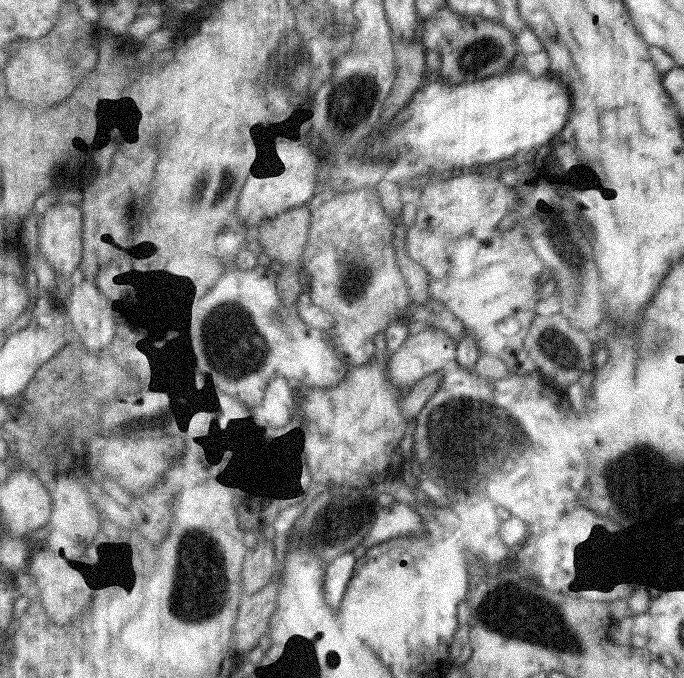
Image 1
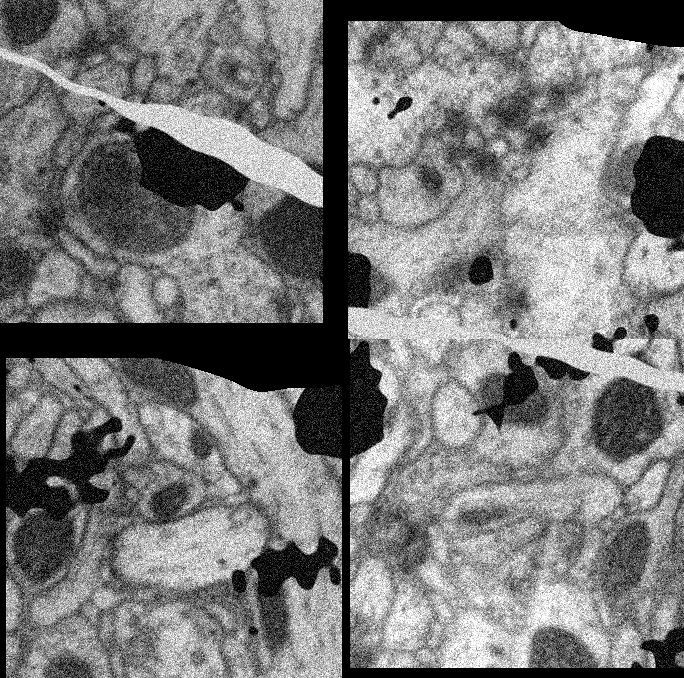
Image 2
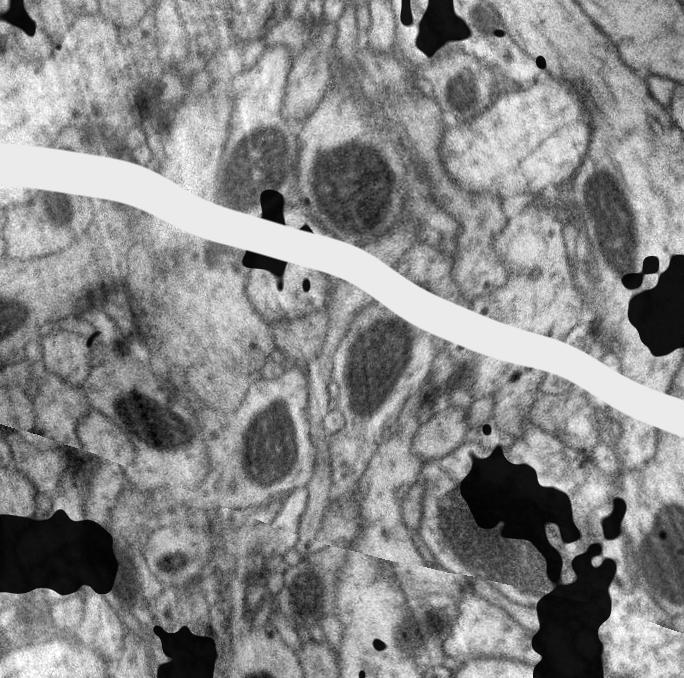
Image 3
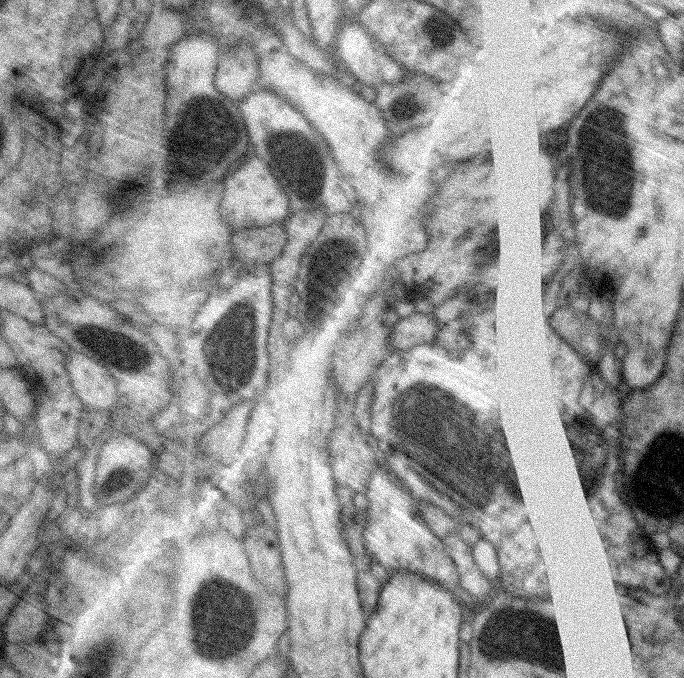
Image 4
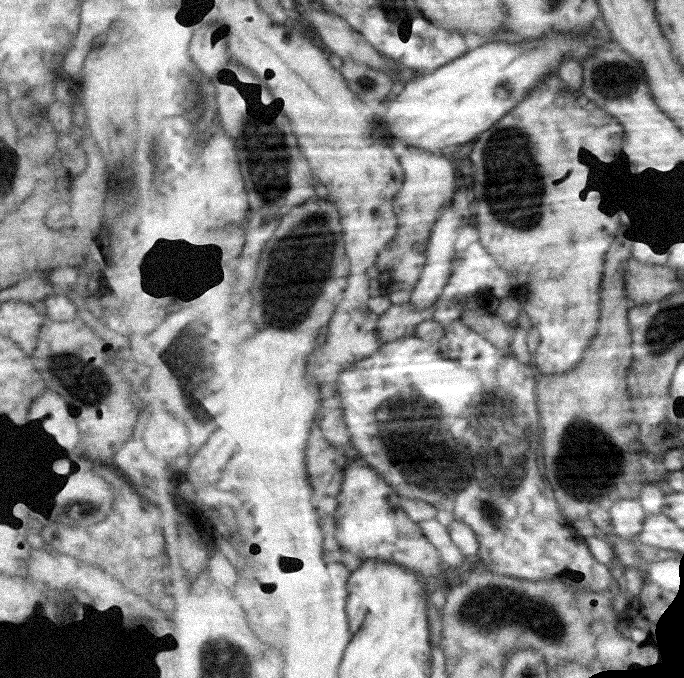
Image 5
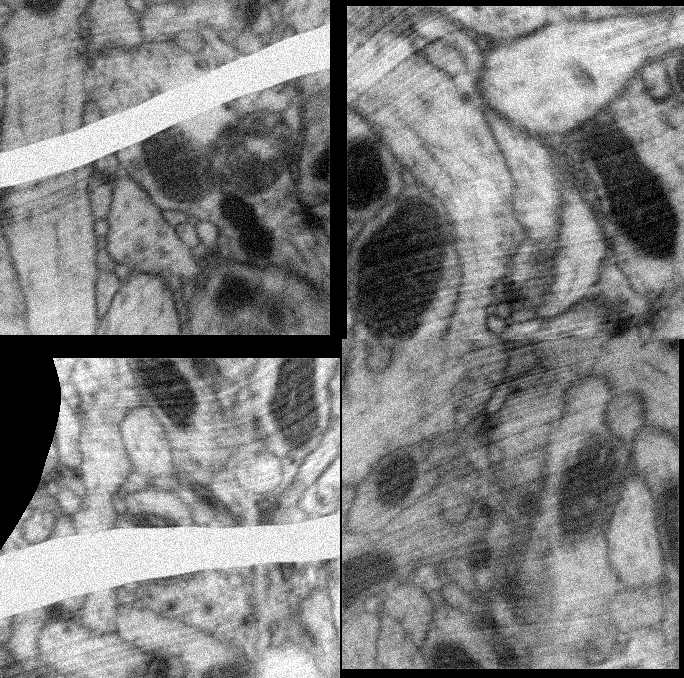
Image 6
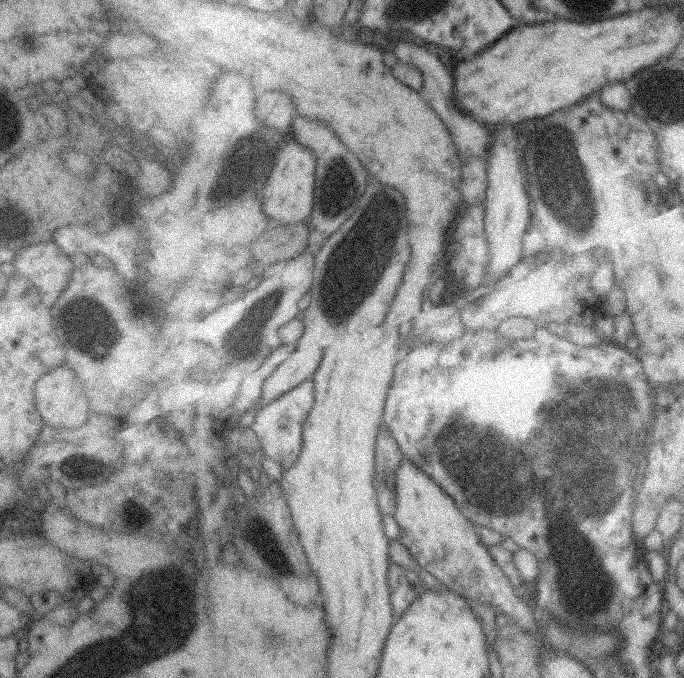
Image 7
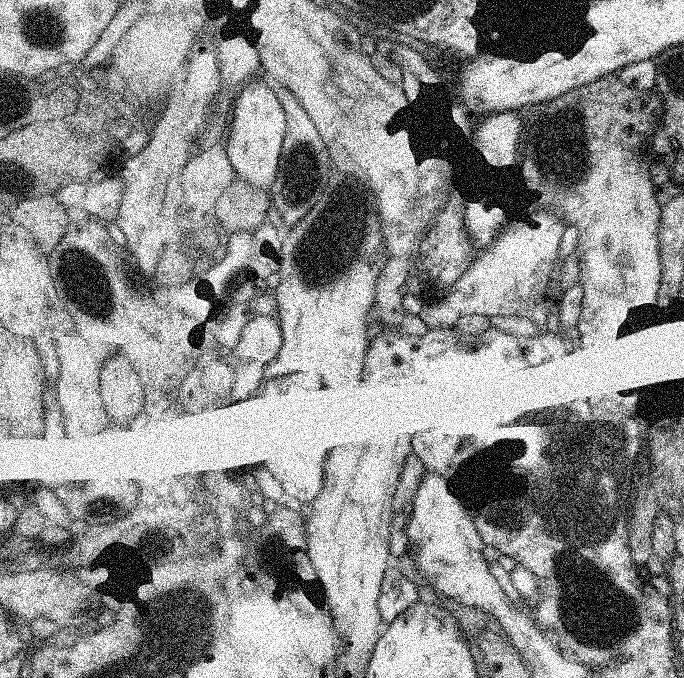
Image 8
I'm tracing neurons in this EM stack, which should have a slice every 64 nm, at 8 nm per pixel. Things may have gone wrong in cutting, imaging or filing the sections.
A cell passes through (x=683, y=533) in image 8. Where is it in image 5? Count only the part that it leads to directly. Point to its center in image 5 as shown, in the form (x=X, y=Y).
(x=627, y=518)

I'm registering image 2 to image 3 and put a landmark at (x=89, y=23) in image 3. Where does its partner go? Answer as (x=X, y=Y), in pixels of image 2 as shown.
(x=458, y=37)

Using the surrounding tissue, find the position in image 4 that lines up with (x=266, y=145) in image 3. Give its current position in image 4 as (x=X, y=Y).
(x=210, y=108)

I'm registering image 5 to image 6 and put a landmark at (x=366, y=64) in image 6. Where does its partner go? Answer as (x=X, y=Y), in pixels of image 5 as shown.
(x=273, y=48)

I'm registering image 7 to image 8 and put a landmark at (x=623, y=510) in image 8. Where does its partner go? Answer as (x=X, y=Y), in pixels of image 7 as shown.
(x=633, y=481)

